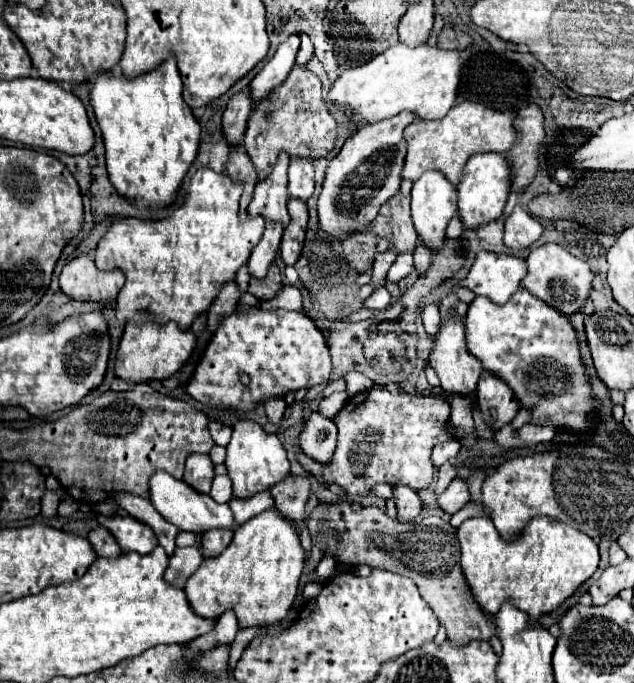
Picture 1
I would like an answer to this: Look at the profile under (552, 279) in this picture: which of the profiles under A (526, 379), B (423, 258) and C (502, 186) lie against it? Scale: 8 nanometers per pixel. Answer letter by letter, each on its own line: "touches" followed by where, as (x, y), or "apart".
A: touches (543, 301)
B: apart
C: apart

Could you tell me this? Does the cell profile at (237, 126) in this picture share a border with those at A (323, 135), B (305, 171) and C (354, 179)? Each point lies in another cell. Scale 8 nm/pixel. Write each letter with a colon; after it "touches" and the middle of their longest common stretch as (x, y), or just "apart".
A: touches (246, 125)
B: apart
C: apart

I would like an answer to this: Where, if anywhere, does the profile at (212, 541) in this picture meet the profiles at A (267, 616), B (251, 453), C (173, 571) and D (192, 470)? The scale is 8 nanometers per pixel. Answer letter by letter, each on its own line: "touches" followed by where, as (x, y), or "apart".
A: touches (222, 550)
B: apart
C: touches (201, 550)
D: apart

